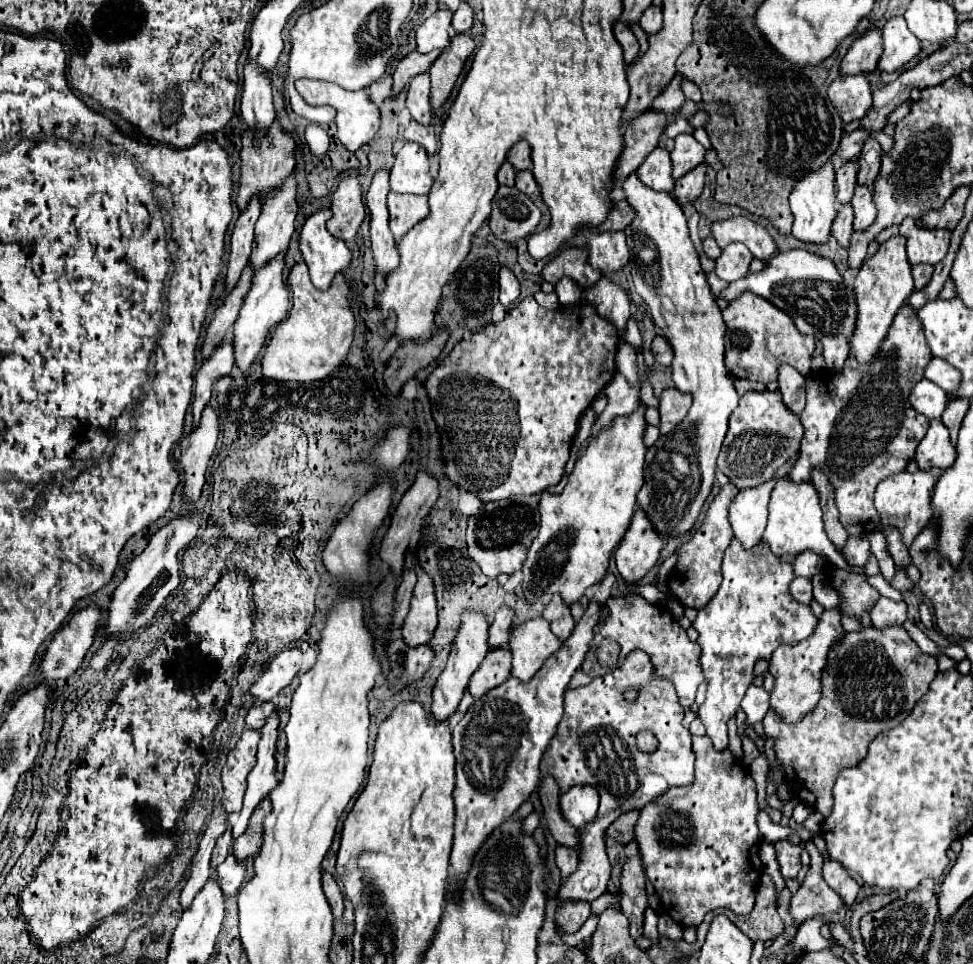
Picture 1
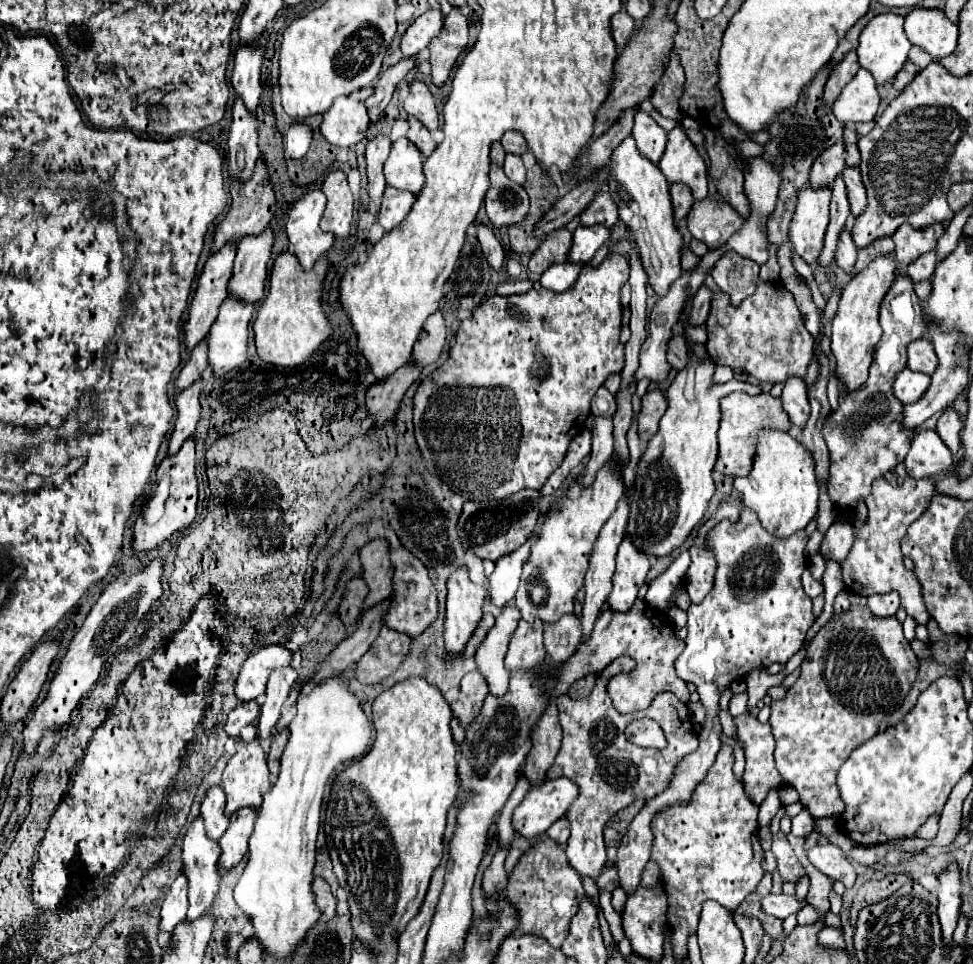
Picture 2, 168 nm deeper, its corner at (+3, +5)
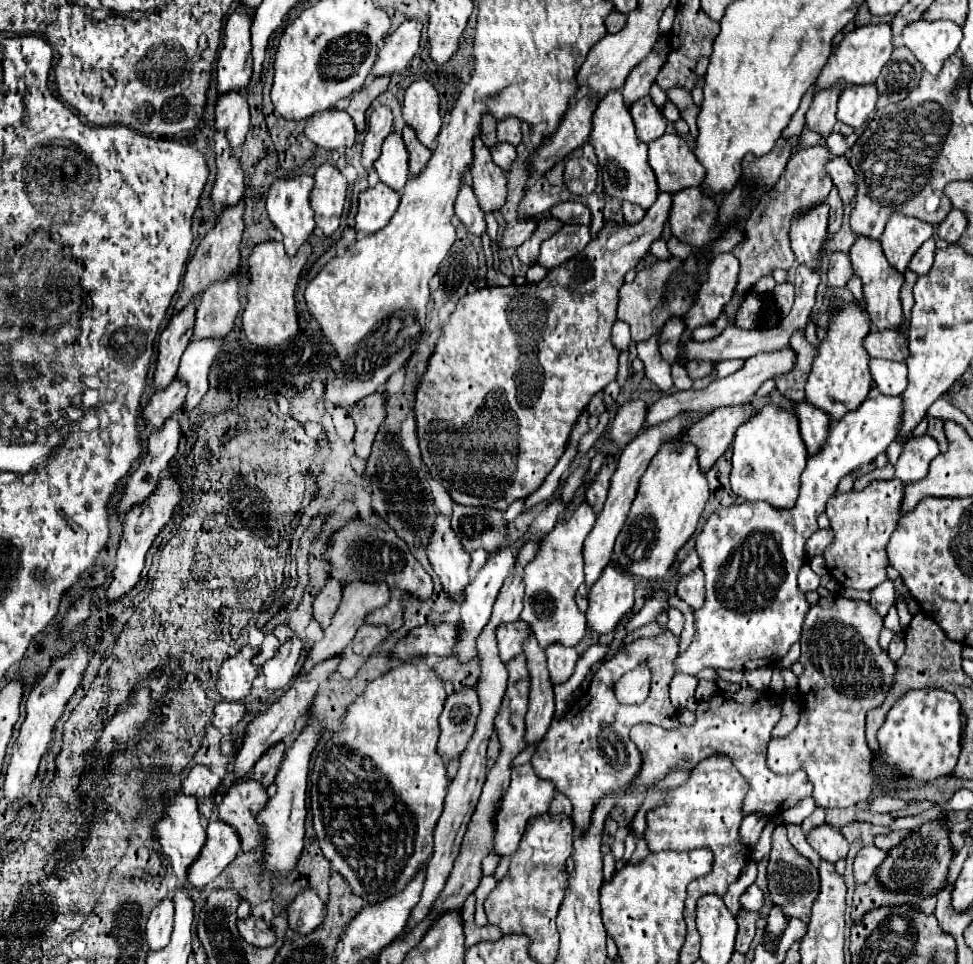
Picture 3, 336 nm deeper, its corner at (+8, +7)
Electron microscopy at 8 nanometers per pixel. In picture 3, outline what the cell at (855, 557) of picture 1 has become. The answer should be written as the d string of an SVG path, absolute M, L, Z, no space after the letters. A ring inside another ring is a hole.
M816 530L814 536L806 542L806 556L812 558L816 554L824 554L824 550L834 542L834 532L832 530Z

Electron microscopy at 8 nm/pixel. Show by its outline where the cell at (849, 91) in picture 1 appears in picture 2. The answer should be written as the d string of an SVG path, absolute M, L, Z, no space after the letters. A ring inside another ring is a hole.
M861 68L835 100L833 114L841 124L871 122L877 114L877 108L879 108L877 84L873 76Z

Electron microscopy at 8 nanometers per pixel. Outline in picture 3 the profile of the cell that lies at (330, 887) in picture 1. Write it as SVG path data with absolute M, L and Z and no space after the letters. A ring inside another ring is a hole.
M306 888L288 908L288 926L298 934L306 934L322 924L324 916L326 910L318 892L314 888Z

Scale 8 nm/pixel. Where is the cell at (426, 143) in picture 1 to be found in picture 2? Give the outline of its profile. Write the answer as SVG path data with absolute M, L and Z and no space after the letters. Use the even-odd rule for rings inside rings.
M409 116L409 122L411 122L411 128L407 132L407 138L419 148L419 152L423 154L423 158L427 158L435 150L435 146L437 146L435 140L433 140L433 136L431 136L431 132L417 118Z

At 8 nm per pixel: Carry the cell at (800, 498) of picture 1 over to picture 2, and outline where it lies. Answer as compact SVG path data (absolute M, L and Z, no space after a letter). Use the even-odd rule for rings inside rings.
M763 428L755 442L755 464L751 474L735 478L735 490L741 494L743 504L757 512L763 528L779 538L805 528L817 514L817 478L811 452L783 430Z

